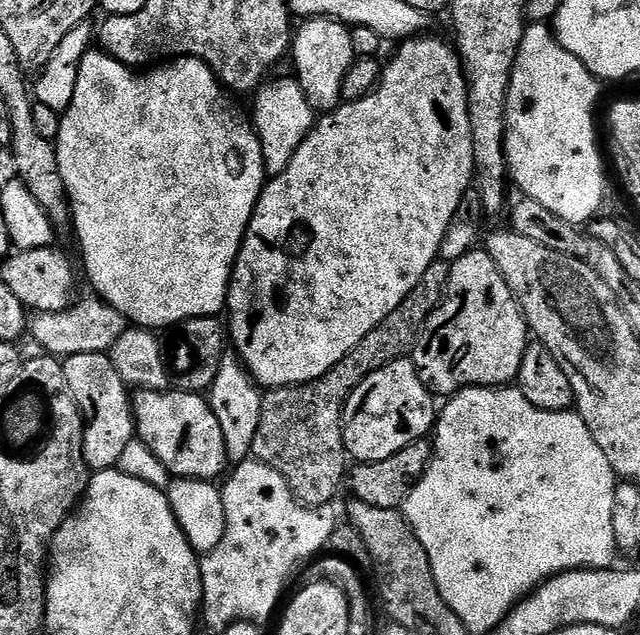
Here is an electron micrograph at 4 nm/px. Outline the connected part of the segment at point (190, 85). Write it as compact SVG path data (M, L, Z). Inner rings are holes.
M88 51L81 59L79 70L77 71L77 87L73 91L73 103L69 103L69 107L60 116L59 119L59 135L55 138L55 150L57 151L57 163L61 167L61 179L65 179L65 187L67 195L71 202L71 216L73 218L73 230L79 236L79 249L83 252L83 265L87 268L87 277L91 280L91 285L96 294L102 300L106 301L117 311L121 311L121 315L126 317L132 326L148 331L166 331L172 325L188 321L194 317L219 317L227 307L227 293L231 290L231 275L235 267L235 260L239 258L239 249L243 245L243 236L247 234L247 228L251 222L251 217L255 214L255 208L259 202L259 197L263 193L263 187L268 180L269 174L267 168L263 165L263 156L261 155L261 143L259 137L255 133L255 126L250 120L247 121L239 114L239 109L230 101L228 90L224 88L215 72L211 67L199 60L197 57L181 57L172 60L170 64L163 63L158 67L152 68L150 71L136 71L132 66L122 65L115 57L110 57L106 51Z

